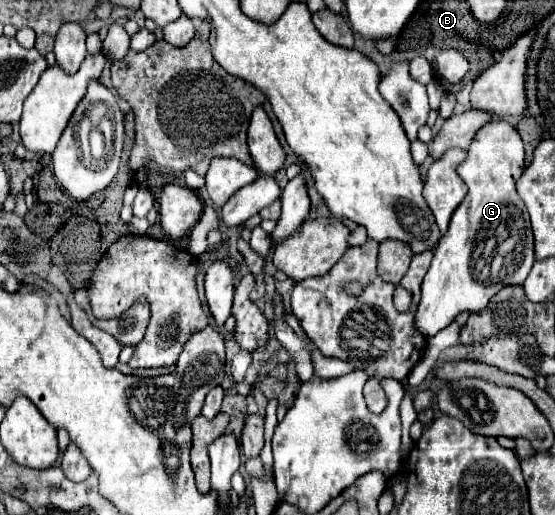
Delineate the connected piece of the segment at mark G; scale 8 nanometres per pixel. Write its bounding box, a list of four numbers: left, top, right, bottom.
[414,120,534,336]

